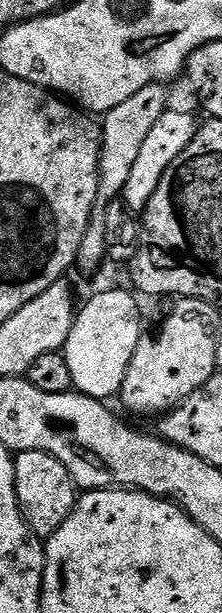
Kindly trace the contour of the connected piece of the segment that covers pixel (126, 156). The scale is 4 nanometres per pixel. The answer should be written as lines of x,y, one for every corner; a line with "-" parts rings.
163,84
146,86
141,92
133,92
125,104
117,104
108,114
102,115
101,129
103,143
99,153
99,195
91,213
91,222
87,225
85,236
81,240
81,248
77,257
77,270
83,274
95,274
99,265
104,264
107,257
105,242
105,212
110,202
116,201
125,188
125,180
129,180
129,168
133,168
133,160
145,145
145,136
149,136
149,128
161,120
161,116
169,108
167,102
168,87

